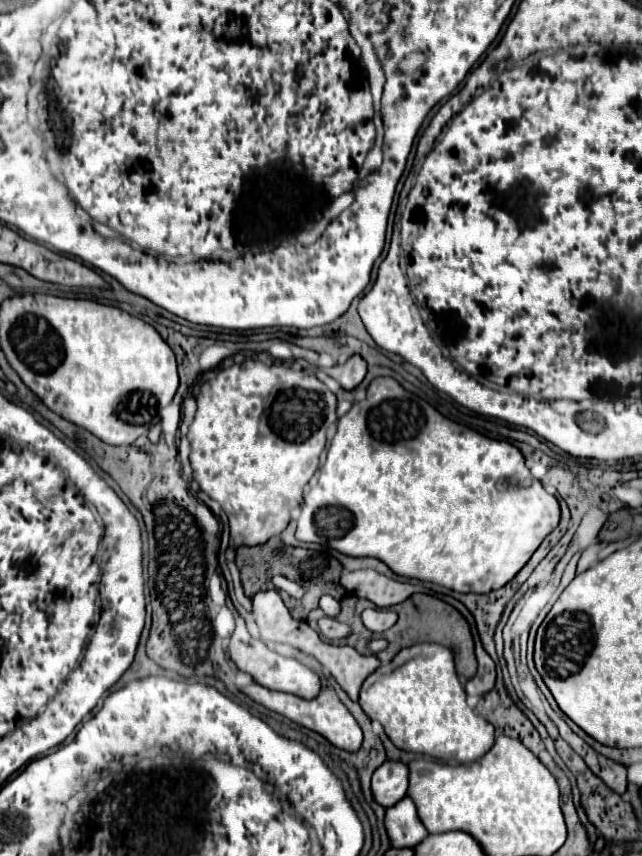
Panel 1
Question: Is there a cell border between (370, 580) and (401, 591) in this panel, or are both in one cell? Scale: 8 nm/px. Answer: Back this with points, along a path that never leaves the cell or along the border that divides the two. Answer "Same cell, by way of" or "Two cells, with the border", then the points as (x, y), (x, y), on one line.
Same cell, by way of (385, 581)

